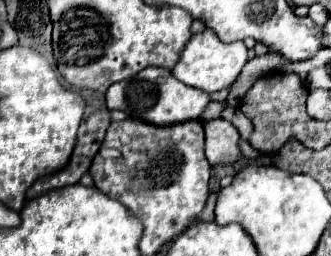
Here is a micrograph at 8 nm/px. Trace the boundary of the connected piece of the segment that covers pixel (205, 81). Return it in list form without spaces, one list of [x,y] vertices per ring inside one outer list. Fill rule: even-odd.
[[[206,28],[204,32],[194,34],[190,38],[188,46],[184,48],[184,54],[180,56],[180,62],[172,68],[172,74],[176,78],[180,78],[182,82],[212,94],[212,92],[232,86],[232,82],[238,78],[238,74],[242,72],[246,62],[248,62],[248,48],[244,42],[228,42],[226,44],[216,34],[212,34],[210,28]]]

